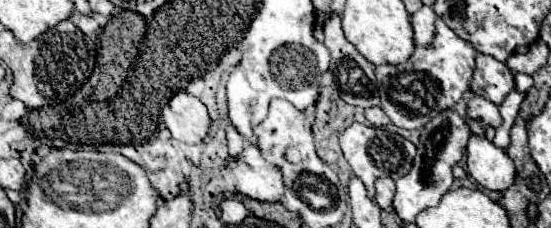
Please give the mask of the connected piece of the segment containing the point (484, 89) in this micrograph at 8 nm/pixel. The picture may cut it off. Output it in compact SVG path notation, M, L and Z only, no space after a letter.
M477 55L477 67L471 79L471 89L473 93L483 95L491 103L501 105L505 95L515 89L513 73L505 63L489 55Z

